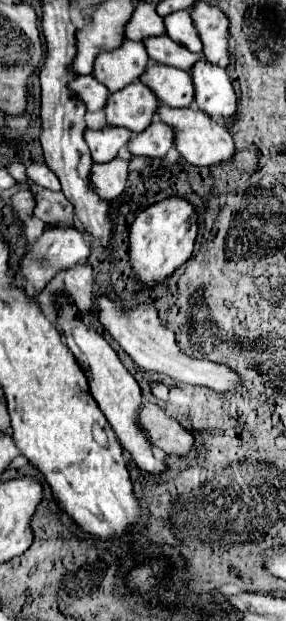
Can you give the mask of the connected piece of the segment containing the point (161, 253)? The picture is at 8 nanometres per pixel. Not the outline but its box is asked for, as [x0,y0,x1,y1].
[129,196,199,286]

